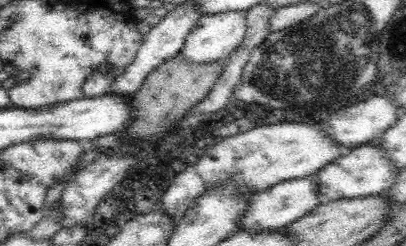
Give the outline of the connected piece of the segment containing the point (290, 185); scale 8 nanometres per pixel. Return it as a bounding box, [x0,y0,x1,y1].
[240,175,324,230]

